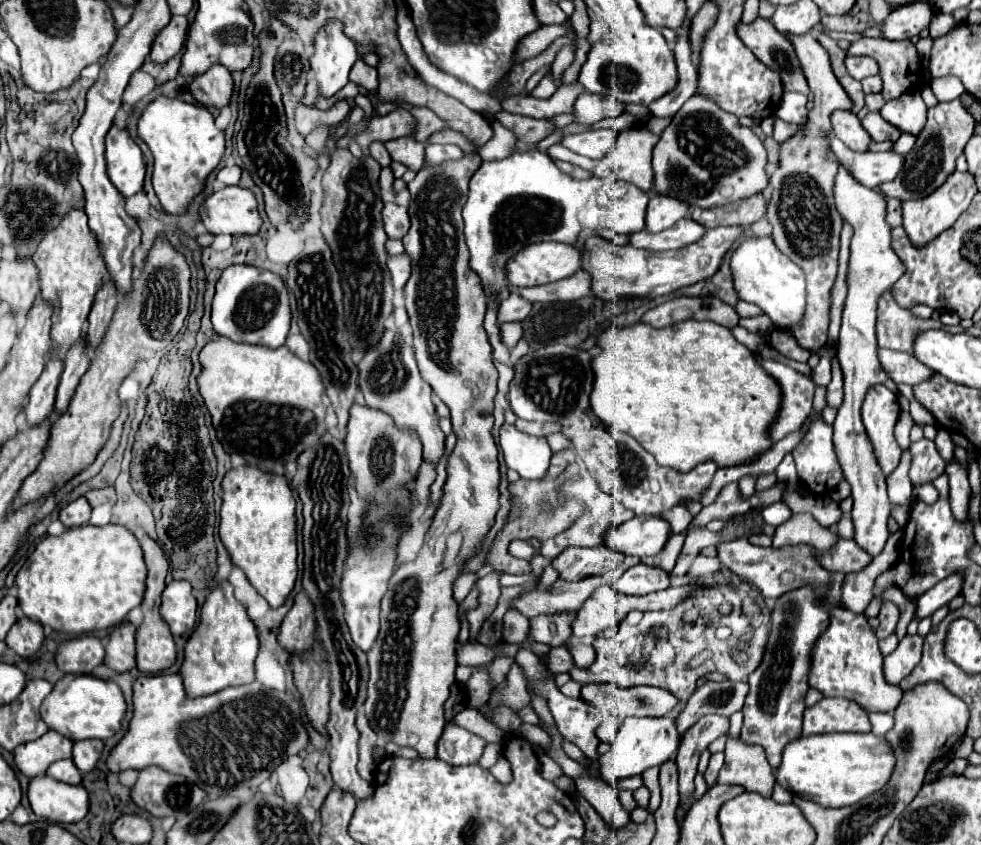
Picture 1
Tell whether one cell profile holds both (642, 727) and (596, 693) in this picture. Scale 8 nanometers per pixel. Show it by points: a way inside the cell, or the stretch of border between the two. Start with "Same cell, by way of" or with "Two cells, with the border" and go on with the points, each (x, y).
Two cells, with the border (612, 745), (616, 741), (620, 728), (622, 727), (623, 721), (627, 719), (627, 717), (664, 717), (674, 714)

